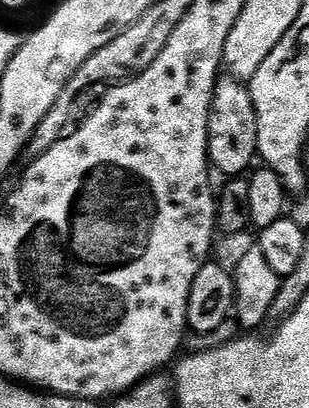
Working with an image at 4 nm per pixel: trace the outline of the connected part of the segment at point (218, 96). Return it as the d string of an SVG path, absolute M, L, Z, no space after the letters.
M222 77L216 82L208 114L209 162L224 176L238 177L253 166L251 163L257 155L257 111L254 109L251 90L237 79Z

